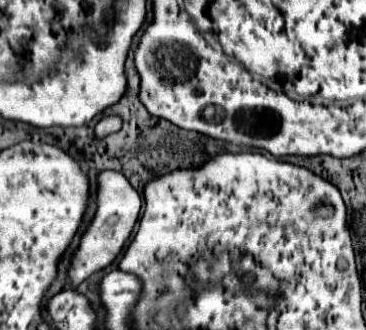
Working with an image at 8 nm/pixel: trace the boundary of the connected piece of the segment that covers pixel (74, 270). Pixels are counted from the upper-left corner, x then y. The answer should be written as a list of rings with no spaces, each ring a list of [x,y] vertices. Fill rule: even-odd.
[[[101,171],[97,175],[97,213],[83,231],[79,245],[71,257],[69,269],[67,269],[67,279],[71,287],[77,287],[83,279],[87,279],[91,273],[107,267],[117,253],[123,249],[125,241],[131,235],[133,225],[137,223],[139,211],[141,211],[141,197],[139,193],[131,187],[131,183],[117,171]]]

